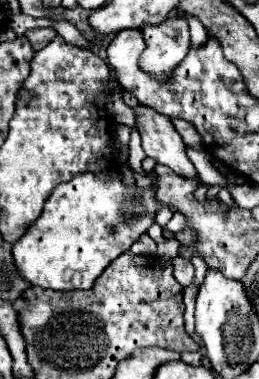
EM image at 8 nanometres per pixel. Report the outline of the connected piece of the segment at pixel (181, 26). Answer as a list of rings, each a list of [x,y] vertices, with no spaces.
[[[174,17],[154,27],[148,25],[148,29],[142,29],[142,35],[146,49],[140,55],[138,67],[158,83],[168,83],[172,79],[172,71],[190,51],[186,19]]]

